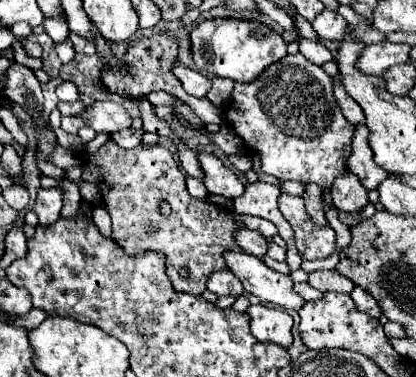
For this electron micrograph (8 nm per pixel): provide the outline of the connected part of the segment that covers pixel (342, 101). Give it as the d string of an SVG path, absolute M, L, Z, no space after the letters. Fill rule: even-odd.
M334 76L332 82L334 82L334 98L336 98L336 102L338 102L342 114L346 116L346 120L352 122L352 124L364 122L364 110L360 108L360 104L358 104L354 98L348 96L348 92L346 92L344 86L342 86L340 76Z

